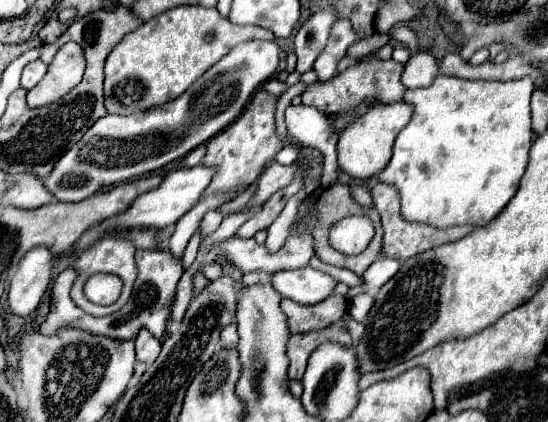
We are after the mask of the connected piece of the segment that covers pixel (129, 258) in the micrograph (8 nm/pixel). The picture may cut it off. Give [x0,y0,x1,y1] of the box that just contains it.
[71,237,137,317]

